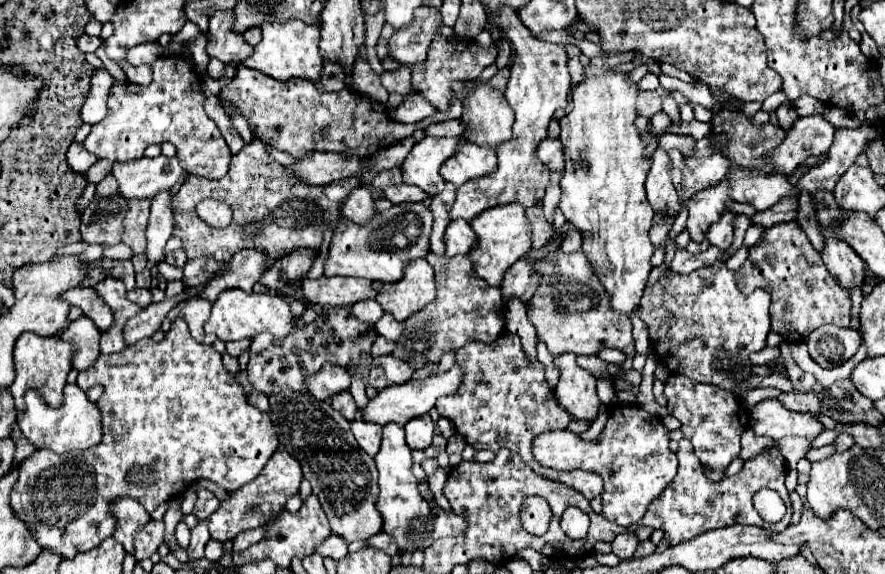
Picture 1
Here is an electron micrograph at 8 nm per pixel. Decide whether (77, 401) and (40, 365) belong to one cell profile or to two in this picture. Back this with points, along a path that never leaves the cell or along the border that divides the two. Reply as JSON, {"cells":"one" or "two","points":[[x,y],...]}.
{"cells":"two","points":[[17,411],[23,411],[23,396],[31,388],[40,390],[47,406],[53,408],[61,407],[63,403],[63,390],[67,384]]}

